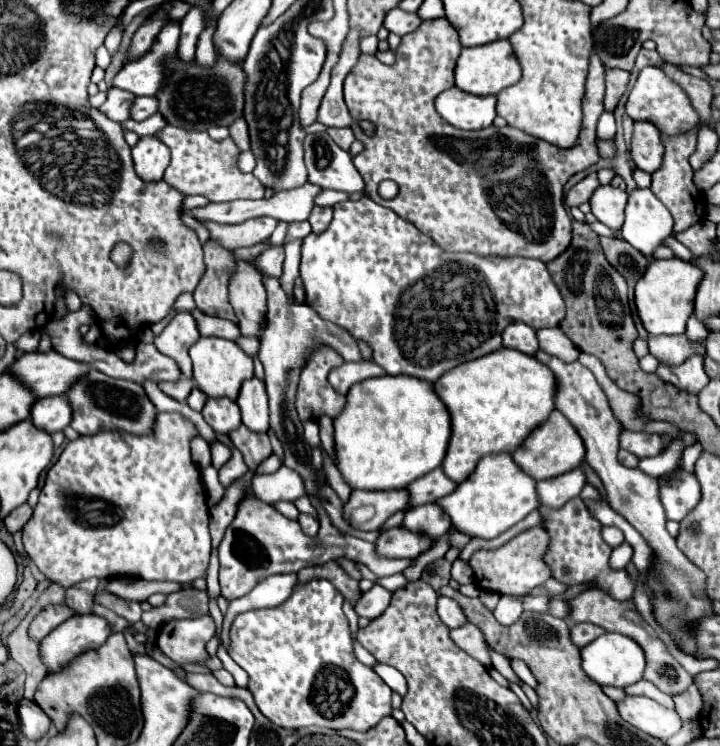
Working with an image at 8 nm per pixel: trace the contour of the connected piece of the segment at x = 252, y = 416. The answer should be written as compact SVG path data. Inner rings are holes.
M254 376L244 382L236 402L242 410L242 424L246 424L252 432L268 430L268 394L260 378Z

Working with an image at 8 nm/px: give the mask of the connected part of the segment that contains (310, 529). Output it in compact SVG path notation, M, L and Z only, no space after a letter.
M300 514L298 516L298 524L300 524L300 528L302 528L304 534L308 534L308 536L316 536L318 534L318 520L314 516Z

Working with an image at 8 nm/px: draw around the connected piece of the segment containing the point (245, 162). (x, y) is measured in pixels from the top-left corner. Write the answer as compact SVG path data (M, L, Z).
M243 151L238 158L238 167L241 171L251 173L256 165L256 159L252 151Z

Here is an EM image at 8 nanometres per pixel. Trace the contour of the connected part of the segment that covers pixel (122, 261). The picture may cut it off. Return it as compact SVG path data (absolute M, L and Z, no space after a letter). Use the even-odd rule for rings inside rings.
M119 242L115 245L113 251L111 252L112 261L120 267L124 267L128 264L128 260L132 254L130 246L126 243Z

